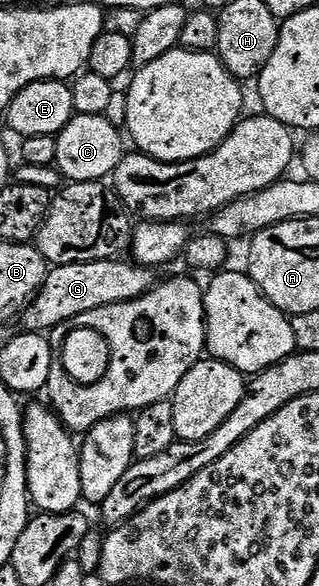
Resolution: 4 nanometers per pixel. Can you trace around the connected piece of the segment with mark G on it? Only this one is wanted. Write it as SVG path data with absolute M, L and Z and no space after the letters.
M119 258L51 266L45 284L35 293L35 298L21 315L22 329L27 332L50 332L62 322L73 320L85 312L93 312L93 308L131 302L156 285L155 274L154 269Z

